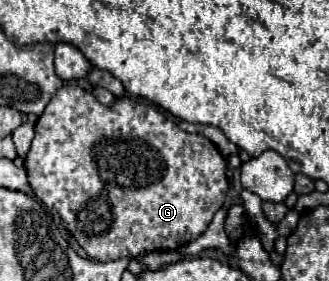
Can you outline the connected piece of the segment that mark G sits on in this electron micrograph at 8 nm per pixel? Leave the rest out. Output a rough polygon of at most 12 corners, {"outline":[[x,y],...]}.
{"outline":[[65,83],[33,195],[97,261],[205,233],[225,157],[149,103]]}

